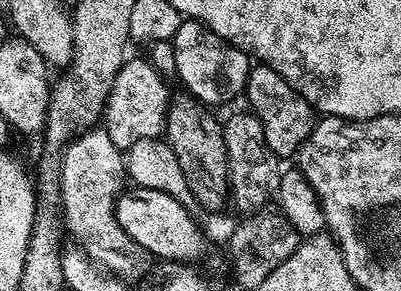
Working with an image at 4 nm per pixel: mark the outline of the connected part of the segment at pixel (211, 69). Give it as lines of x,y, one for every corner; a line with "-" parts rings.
192,19
182,20
171,42
173,65
177,68
177,77
188,92
200,94
201,85
226,85
231,92
240,94
245,88
251,68
250,54
237,49
220,34
213,33
206,25

